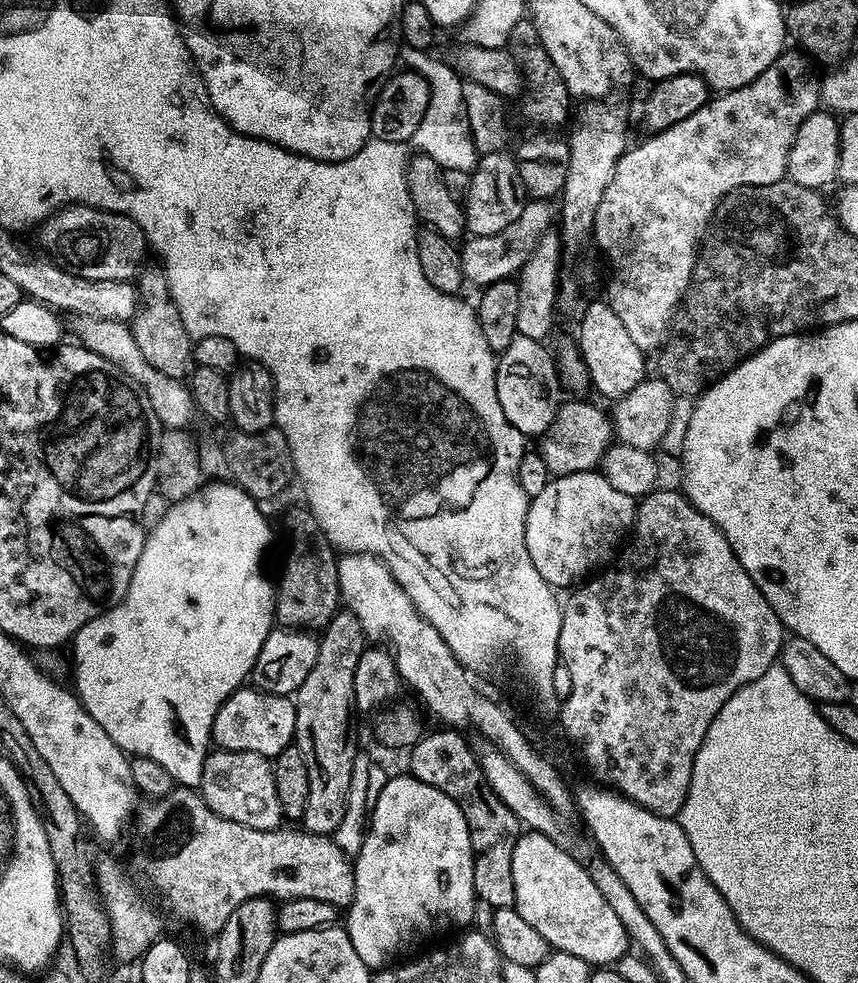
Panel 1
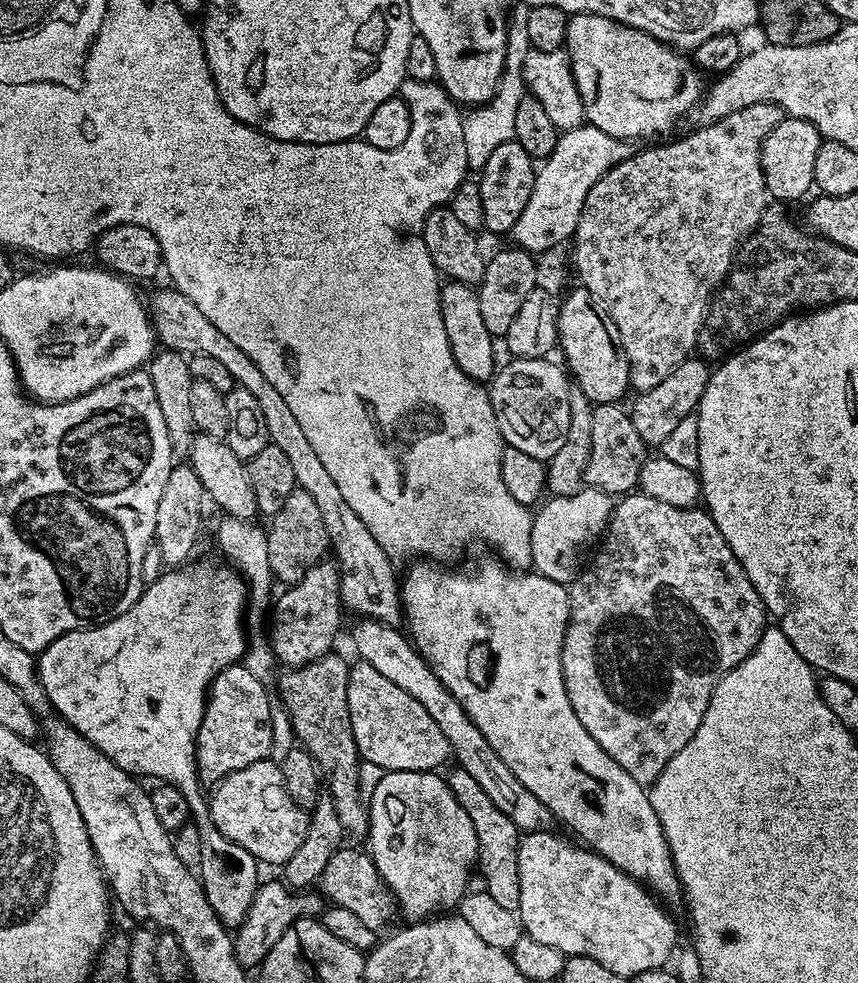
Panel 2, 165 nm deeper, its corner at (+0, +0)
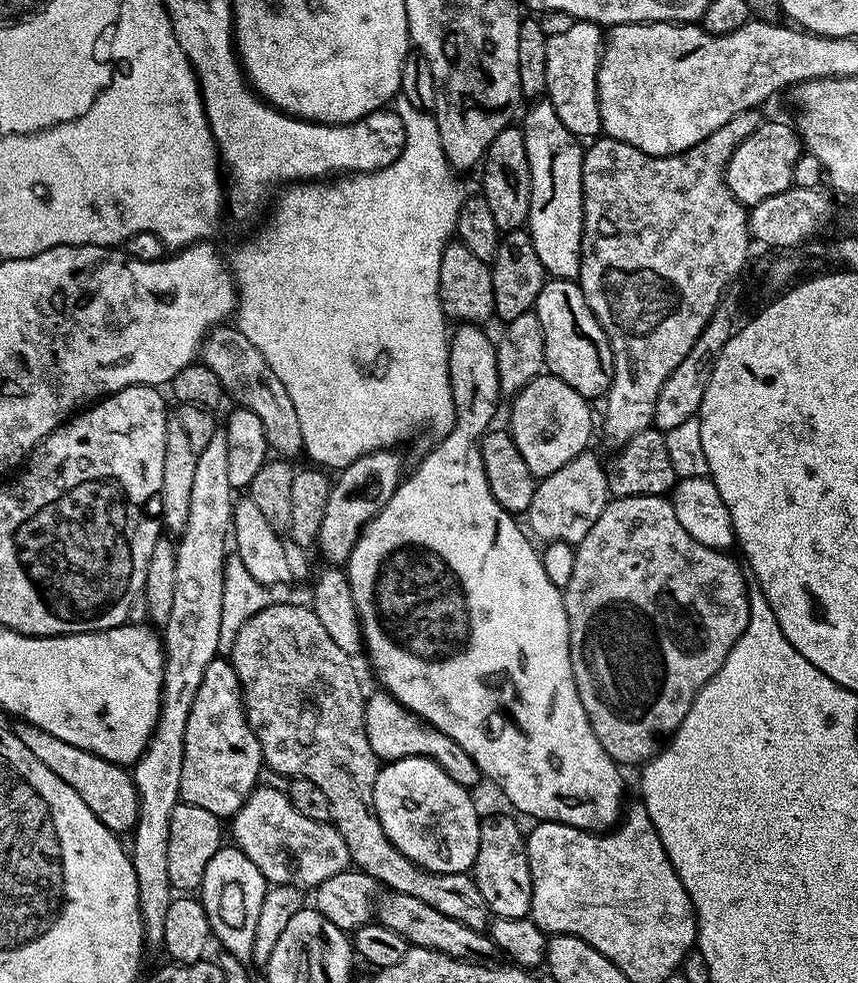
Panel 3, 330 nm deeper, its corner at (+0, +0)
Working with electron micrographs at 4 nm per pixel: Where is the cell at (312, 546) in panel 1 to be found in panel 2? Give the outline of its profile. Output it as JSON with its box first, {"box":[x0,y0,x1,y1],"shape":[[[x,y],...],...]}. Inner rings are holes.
{"box":[266,488,330,585],"shape":[[[296,488],[292,491],[290,498],[286,498],[286,503],[282,505],[282,510],[271,516],[269,524],[272,525],[267,525],[266,531],[270,570],[279,583],[281,580],[281,585],[298,583],[306,570],[310,570],[329,555],[330,545],[326,526],[322,526],[322,514],[319,513],[314,498],[310,498],[306,490]]]}

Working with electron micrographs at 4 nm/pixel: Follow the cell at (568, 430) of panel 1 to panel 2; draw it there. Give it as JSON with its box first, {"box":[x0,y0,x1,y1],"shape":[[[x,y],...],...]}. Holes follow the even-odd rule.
{"box":[584,404,649,498],"shape":[[[598,404],[593,407],[594,427],[590,437],[590,460],[586,462],[584,484],[602,490],[606,495],[619,498],[631,493],[639,485],[640,474],[649,449],[634,430],[629,409],[620,404]]]}

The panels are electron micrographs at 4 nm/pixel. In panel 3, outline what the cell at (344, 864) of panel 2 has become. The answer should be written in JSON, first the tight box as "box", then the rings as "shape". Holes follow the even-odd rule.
{"box":[374,890,498,962],"shape":[[[391,890],[381,891],[374,909],[374,916],[382,926],[390,926],[390,930],[402,934],[402,938],[406,938],[409,946],[441,952],[455,960],[488,962],[491,961],[491,956],[497,955],[498,952],[496,943],[487,931],[470,930],[470,926],[462,926],[462,922],[454,922],[454,918],[446,918],[446,914],[434,910],[434,906],[426,906],[426,902],[410,894]]]}

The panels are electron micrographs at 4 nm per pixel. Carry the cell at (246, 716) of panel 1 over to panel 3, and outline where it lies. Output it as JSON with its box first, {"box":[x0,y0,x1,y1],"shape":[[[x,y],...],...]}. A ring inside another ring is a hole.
{"box":[180,659,264,818],"shape":[[[214,659],[210,666],[206,666],[206,675],[202,678],[202,686],[198,686],[198,695],[194,697],[194,706],[190,706],[190,718],[186,722],[180,799],[190,806],[202,806],[202,810],[210,810],[210,814],[215,816],[231,818],[236,815],[242,802],[246,802],[248,795],[258,787],[263,764],[264,755],[256,730],[248,725],[248,715],[244,712],[244,698],[238,674],[231,659]]]}

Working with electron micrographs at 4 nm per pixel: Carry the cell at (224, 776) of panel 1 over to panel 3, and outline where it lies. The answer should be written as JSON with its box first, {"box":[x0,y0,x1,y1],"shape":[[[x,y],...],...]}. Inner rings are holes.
{"box":[231,786,352,890],"shape":[[[258,786],[242,802],[242,806],[231,817],[232,836],[235,847],[241,848],[262,870],[269,885],[292,884],[295,888],[314,890],[326,878],[349,871],[352,859],[346,842],[336,825],[329,822],[314,822],[294,810],[287,795],[278,789]]]}

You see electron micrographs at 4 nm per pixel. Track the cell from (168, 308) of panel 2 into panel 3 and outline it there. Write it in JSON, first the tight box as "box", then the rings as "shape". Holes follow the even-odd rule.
{"box":[202,326,304,458],"shape":[[[221,326],[208,333],[202,345],[202,362],[222,382],[229,401],[241,408],[248,408],[258,416],[268,439],[269,449],[277,457],[293,458],[300,456],[304,450],[302,426],[298,422],[298,413],[294,411],[294,402],[290,402],[290,394],[286,394],[286,386],[270,370],[270,362],[262,354],[258,354],[250,338],[242,334],[235,326]]]}

